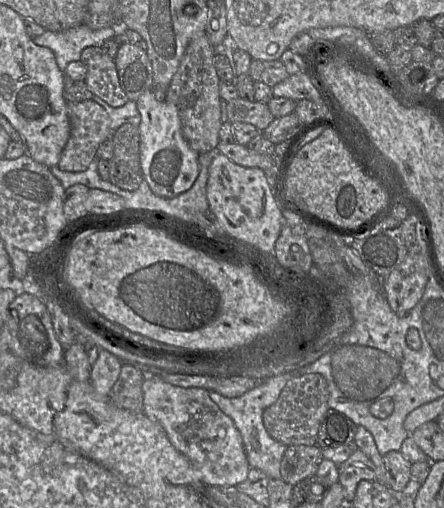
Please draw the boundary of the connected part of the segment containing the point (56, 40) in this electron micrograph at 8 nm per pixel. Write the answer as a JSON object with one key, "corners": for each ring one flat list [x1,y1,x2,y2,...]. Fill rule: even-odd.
{"corners":[[81,24,59,32,45,30,42,35,31,37,31,39,35,45,49,48,54,53,57,66,64,73,70,62,80,60,81,52,84,48,89,46,101,47,104,41,113,39,116,30,117,26,91,29,87,25]]}

